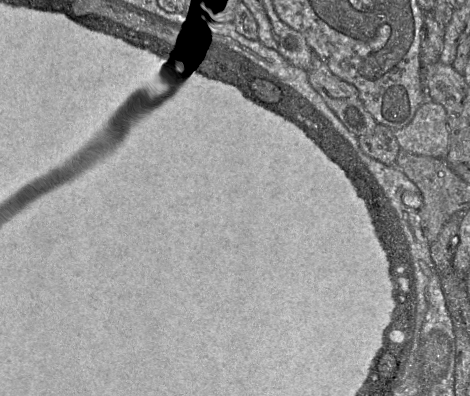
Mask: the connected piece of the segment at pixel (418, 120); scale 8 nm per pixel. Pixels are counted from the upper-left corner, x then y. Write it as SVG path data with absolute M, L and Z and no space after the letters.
M426 99L417 109L413 119L402 128L391 128L400 147L408 152L445 159L450 132L445 108Z

